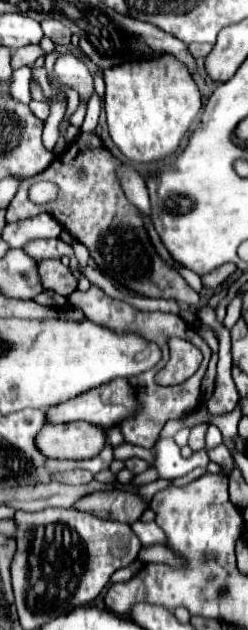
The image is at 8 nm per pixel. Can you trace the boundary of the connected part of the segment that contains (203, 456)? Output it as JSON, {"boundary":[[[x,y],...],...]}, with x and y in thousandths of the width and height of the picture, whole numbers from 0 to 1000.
{"boundary":[[[645,695],[621,708],[621,733],[605,740],[637,749],[637,759],[702,762],[782,743],[831,743],[839,733],[847,730],[831,714],[782,717],[762,727],[734,727],[702,695]]]}

